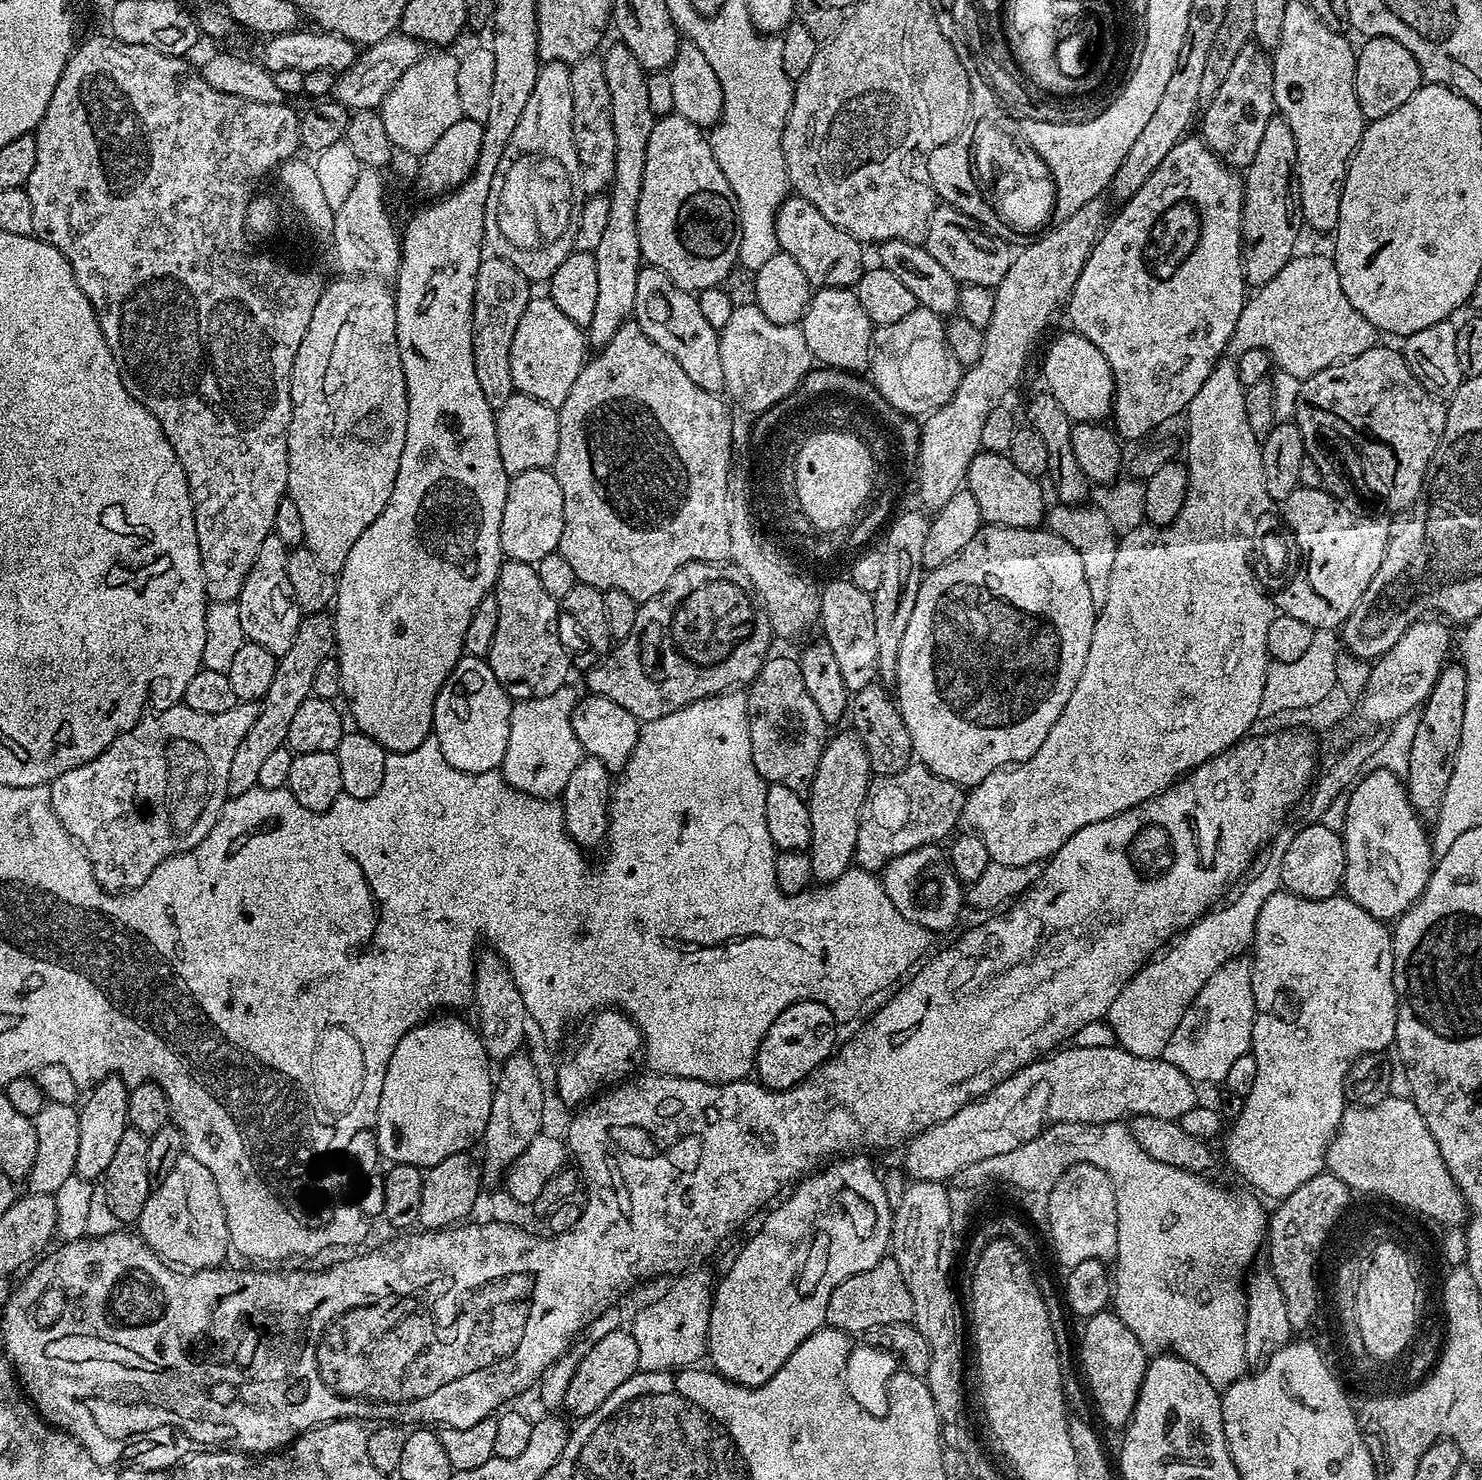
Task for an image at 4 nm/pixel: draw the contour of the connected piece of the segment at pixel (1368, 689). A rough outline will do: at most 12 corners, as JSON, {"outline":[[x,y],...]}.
{"outline":[[1421,618],[1371,665],[1366,723],[1423,705],[1449,659],[1443,619]]}

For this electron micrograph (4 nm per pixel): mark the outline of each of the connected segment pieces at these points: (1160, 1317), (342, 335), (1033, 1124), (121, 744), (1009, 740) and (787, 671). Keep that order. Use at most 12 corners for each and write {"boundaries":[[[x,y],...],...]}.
{"boundaries":[[[1144,1168],[1111,1307],[1218,1390],[1245,1375],[1261,1201]],[[329,283],[292,367],[287,499],[322,570],[406,446],[396,297]],[[1113,1044],[1064,1046],[907,1141],[948,1182],[1049,1124],[1179,1121],[1193,1077]],[[181,702],[53,780],[105,892],[198,846],[260,710]],[[984,526],[931,569],[894,699],[961,786],[1028,760],[1098,613],[1079,550]],[[793,657],[746,692],[752,761],[807,794],[826,725]]]}

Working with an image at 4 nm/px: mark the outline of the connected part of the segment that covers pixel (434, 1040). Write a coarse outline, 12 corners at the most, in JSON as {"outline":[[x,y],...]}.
{"outline":[[440,1014],[390,1054],[385,1161],[427,1170],[490,1122],[479,1031]]}

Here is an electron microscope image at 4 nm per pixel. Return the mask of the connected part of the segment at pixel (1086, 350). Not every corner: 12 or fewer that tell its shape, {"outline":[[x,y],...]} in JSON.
{"outline":[[1075,330],[1044,356],[1046,390],[1074,422],[1113,415],[1110,362]]}

